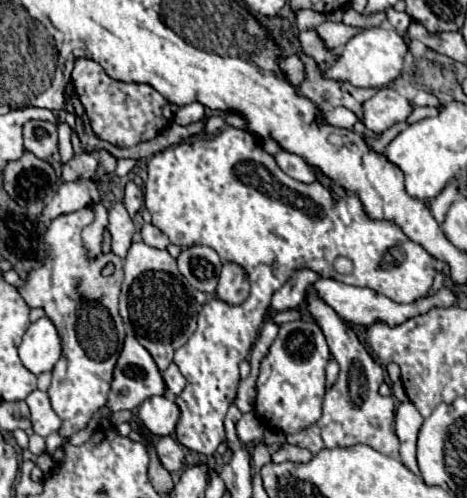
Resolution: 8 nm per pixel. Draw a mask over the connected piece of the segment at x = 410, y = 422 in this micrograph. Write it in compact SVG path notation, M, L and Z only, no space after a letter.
M401 402L395 416L395 432L401 442L401 462L417 476L419 476L419 468L415 460L415 442L421 424L423 424L423 416L419 414L419 410L411 402Z

